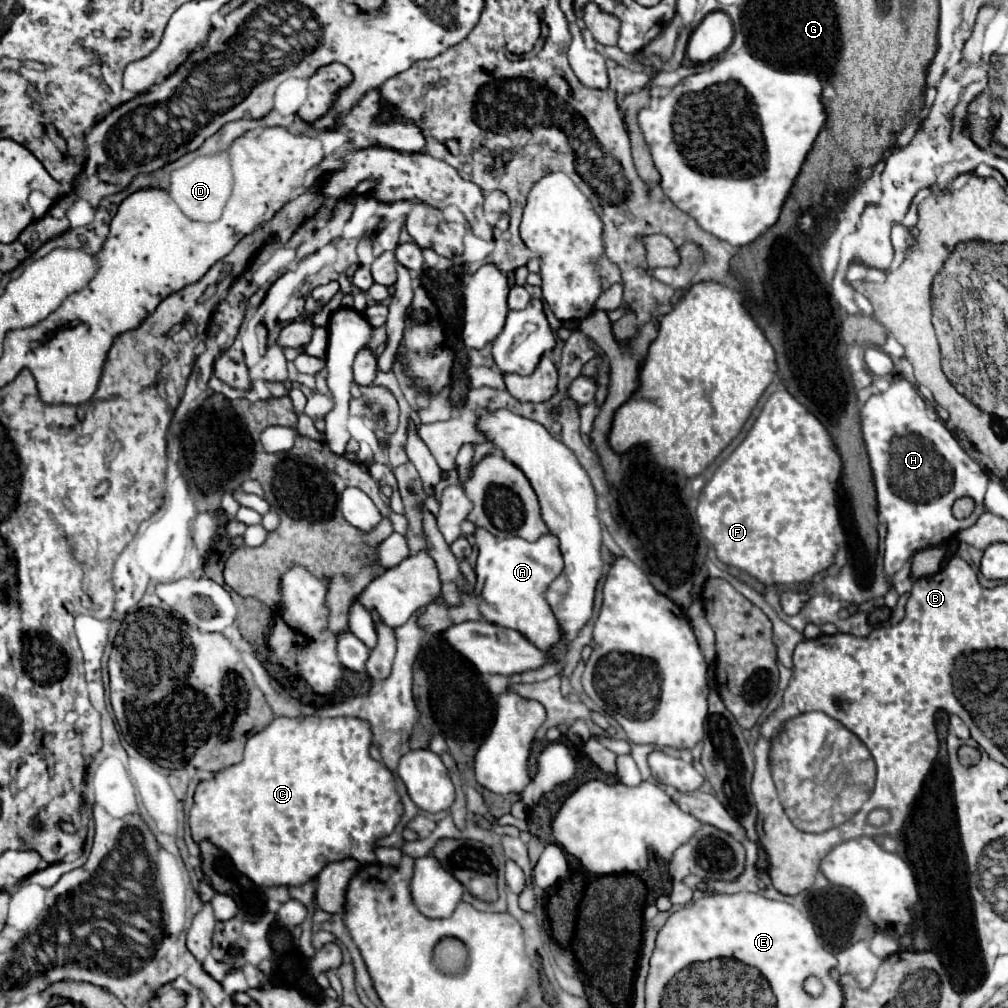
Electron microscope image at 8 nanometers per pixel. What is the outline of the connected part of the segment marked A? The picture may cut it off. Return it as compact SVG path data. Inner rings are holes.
M477 528L475 540L479 548L477 564L487 564L485 582L479 594L479 612L483 618L487 622L523 632L523 636L527 636L533 644L539 644L539 648L555 644L555 640L559 640L559 624L555 624L555 616L551 608L547 608L543 592L563 570L559 540L555 540L553 534L543 534L537 542L527 542L519 536L497 538L485 528Z

